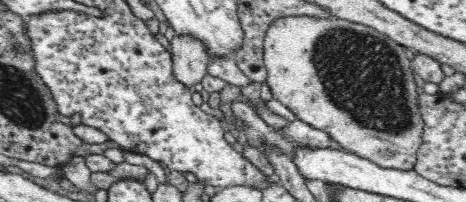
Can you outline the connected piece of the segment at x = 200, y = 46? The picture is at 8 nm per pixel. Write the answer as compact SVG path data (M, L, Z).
M176 33L169 51L173 60L173 73L178 82L193 88L196 82L206 76L211 54L201 40L189 34Z

